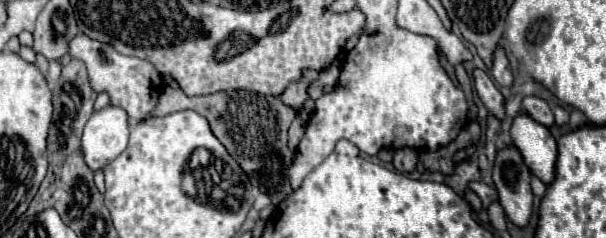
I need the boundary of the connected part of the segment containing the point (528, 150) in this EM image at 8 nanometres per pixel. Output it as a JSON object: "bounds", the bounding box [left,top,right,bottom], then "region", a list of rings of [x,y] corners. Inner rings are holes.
{"bounds":[510,114,558,184],"region":[[[520,114],[514,120],[510,134],[530,172],[544,184],[550,184],[554,180],[554,166],[558,158],[558,146],[550,130],[534,122],[528,114]]]}

